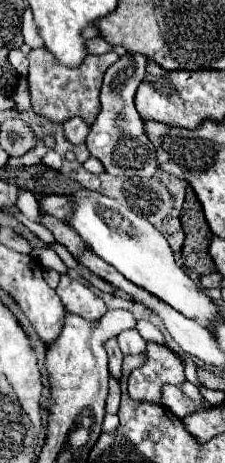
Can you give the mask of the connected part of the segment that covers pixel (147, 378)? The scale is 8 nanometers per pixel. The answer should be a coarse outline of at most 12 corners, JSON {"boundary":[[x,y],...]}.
{"boundary":[[148,343],[148,361],[132,371],[128,393],[164,405],[164,385],[186,383],[176,353]]}

